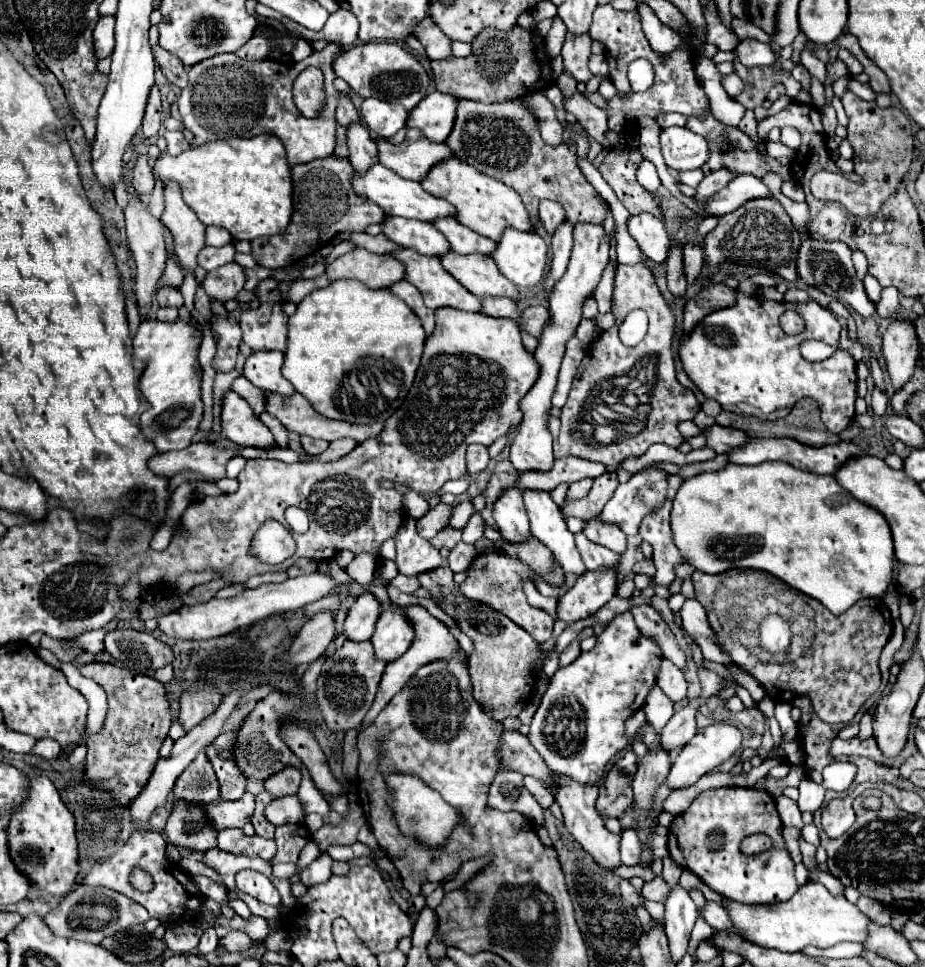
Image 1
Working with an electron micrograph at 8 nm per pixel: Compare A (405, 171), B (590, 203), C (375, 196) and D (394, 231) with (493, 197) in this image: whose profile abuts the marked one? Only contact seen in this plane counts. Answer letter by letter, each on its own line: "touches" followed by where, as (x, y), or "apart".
A: touches (434, 165)
B: touches (503, 183)
C: touches (440, 197)
D: apart

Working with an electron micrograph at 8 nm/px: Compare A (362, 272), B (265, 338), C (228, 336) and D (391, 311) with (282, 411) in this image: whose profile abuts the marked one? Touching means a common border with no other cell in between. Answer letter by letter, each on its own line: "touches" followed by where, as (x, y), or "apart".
A: apart
B: apart
C: apart
D: touches (335, 419)

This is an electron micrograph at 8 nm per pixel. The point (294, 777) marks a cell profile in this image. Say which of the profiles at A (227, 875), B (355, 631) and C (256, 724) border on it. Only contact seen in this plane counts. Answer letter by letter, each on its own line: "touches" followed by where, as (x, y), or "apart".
A: apart
B: apart
C: touches (283, 770)

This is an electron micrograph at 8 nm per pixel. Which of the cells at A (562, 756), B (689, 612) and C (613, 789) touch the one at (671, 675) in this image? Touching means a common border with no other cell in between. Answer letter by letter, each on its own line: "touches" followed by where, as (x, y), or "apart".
A: touches (658, 670)
B: apart
C: apart

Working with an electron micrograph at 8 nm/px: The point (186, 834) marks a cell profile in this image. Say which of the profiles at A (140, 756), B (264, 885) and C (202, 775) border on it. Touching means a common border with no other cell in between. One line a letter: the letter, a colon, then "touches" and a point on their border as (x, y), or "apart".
A: apart
B: apart
C: touches (189, 805)

